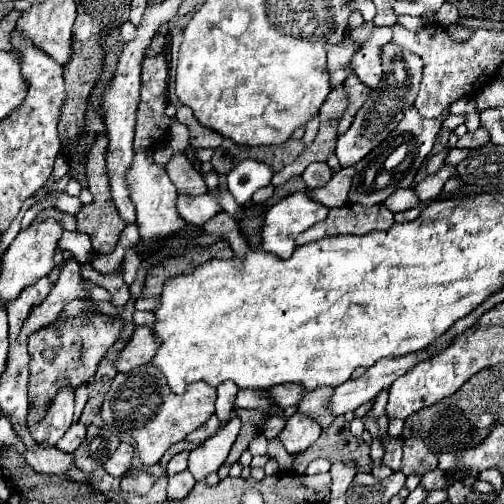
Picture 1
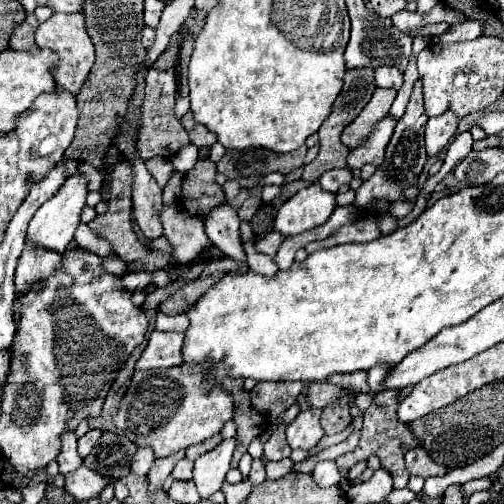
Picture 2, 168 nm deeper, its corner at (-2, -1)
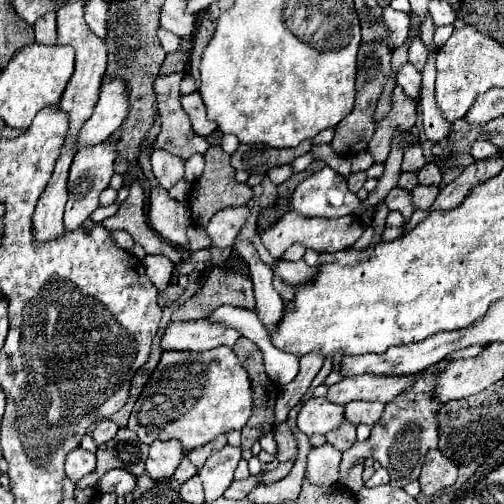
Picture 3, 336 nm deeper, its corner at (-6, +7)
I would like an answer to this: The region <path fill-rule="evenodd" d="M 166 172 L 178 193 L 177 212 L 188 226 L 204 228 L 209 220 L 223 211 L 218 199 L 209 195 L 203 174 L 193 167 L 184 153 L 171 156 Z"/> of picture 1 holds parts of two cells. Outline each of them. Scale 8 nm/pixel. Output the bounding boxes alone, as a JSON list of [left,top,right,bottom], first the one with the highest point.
[[166,153,208,196],[176,192,223,228]]

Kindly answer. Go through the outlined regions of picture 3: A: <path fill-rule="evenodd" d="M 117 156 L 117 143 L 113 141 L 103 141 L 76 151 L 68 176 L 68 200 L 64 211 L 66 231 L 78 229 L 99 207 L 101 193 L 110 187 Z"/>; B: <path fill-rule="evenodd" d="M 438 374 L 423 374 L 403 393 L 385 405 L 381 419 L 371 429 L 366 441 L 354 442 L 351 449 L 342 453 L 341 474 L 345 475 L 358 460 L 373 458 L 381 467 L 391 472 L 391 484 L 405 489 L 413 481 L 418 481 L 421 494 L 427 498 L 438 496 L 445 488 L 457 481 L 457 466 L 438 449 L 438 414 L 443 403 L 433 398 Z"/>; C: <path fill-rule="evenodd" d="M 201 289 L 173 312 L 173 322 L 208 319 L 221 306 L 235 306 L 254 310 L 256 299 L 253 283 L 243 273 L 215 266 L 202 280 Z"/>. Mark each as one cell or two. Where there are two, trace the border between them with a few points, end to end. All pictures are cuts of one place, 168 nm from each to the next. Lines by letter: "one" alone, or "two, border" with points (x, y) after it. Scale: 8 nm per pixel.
A: one
B: two, border (437, 449), (431, 448), (423, 457), (418, 480)
C: one

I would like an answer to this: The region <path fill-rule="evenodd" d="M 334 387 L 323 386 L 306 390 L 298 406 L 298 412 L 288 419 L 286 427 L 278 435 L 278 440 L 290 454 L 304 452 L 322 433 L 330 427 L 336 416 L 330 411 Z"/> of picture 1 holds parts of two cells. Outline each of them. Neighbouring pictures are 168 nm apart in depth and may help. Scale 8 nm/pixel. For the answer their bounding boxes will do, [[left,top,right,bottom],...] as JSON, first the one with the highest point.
[[298,386,336,429],[277,412,322,456]]

